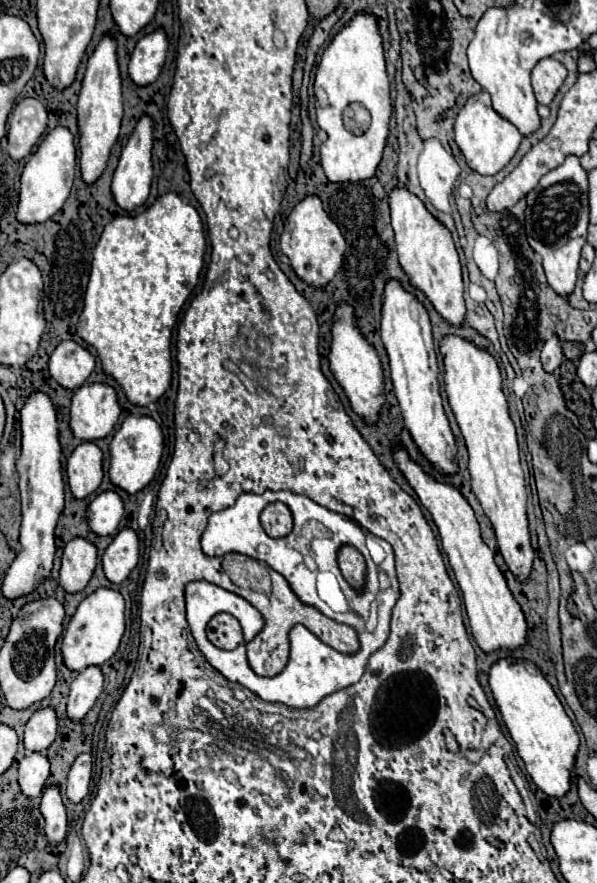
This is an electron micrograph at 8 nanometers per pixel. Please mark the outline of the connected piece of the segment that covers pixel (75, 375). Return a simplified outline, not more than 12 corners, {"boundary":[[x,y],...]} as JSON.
{"boundary":[[63,340],[49,358],[49,374],[79,388],[95,368],[93,354]]}

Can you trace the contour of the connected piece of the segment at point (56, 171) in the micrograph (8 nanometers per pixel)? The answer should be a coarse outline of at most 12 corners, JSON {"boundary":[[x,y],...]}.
{"boundary":[[53,128],[23,168],[17,220],[57,214],[77,164],[73,134]]}

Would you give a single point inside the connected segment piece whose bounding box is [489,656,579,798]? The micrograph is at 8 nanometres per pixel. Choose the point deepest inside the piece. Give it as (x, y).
(545, 738)

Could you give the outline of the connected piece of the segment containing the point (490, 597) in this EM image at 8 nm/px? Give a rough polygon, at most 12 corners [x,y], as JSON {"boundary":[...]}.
{"boundary":[[395,448],[431,512],[483,652],[527,640],[525,616],[467,500]]}

